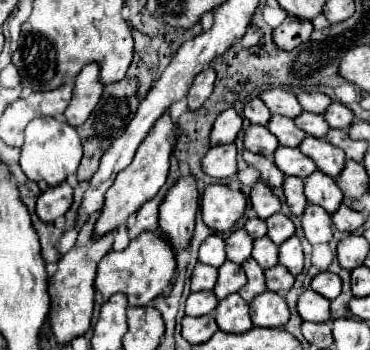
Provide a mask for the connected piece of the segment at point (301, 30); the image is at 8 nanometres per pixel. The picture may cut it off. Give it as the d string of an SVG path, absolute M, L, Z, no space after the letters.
M287 16L285 22L275 28L273 40L281 50L293 50L295 46L307 42L311 32L313 32L313 26L309 20L303 20L303 18L297 20L293 16Z

